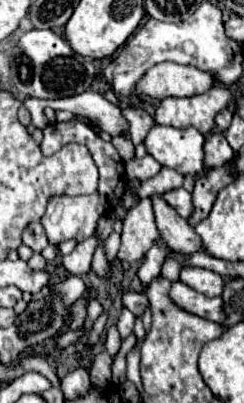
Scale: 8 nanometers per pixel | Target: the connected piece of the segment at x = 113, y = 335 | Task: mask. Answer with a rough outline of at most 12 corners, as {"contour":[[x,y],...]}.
{"contour":[[116,325],[107,332],[104,348],[114,359],[121,338]]}

